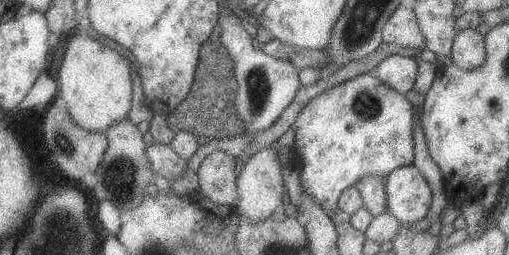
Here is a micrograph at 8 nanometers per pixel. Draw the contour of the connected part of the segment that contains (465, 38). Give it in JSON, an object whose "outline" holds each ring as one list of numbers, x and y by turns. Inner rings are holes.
{"outline":[[473,28,457,31,450,55,461,70,479,68,486,59,485,36]]}

